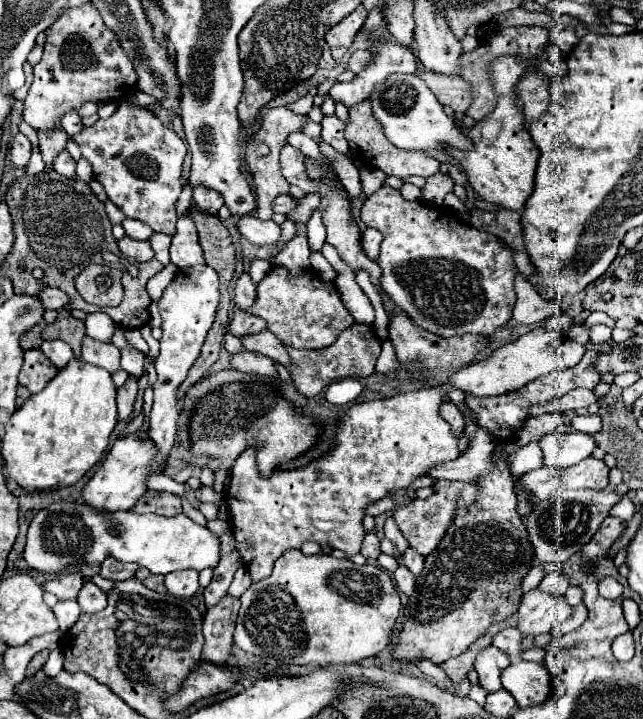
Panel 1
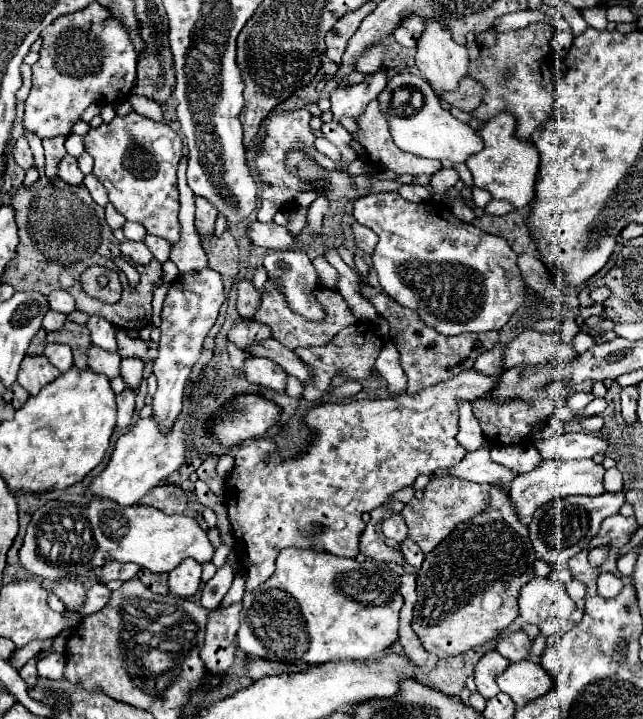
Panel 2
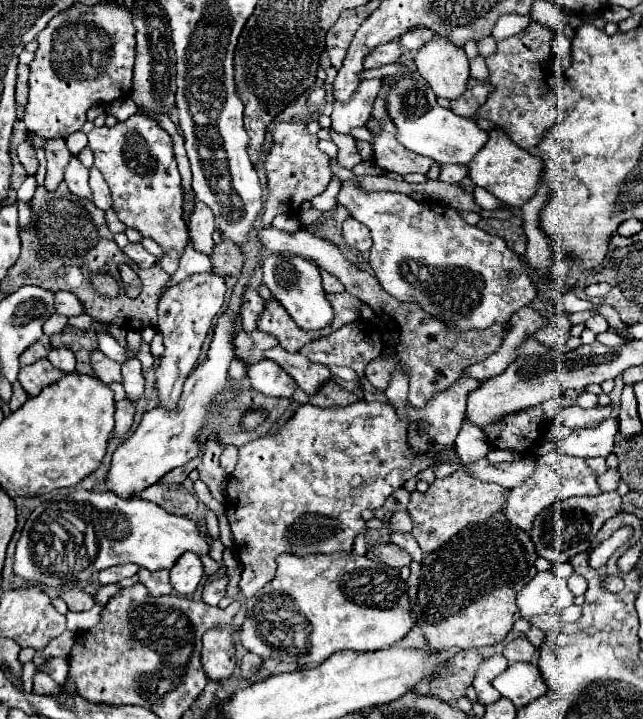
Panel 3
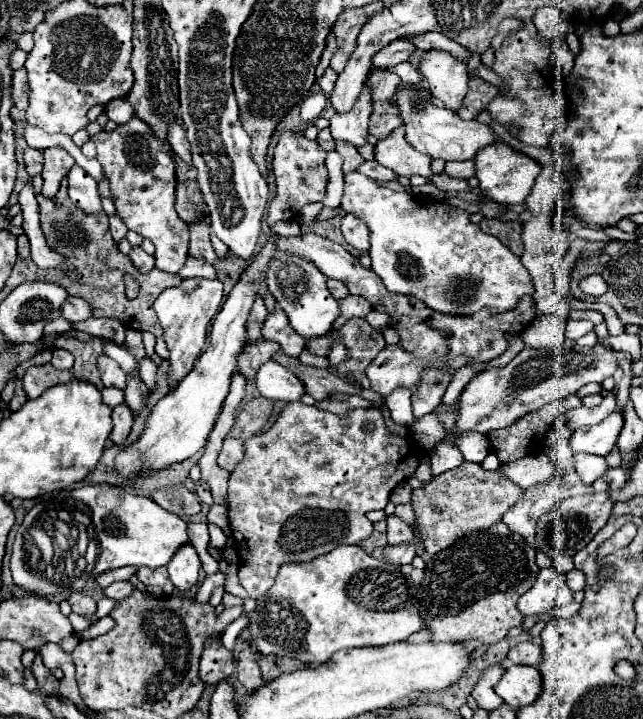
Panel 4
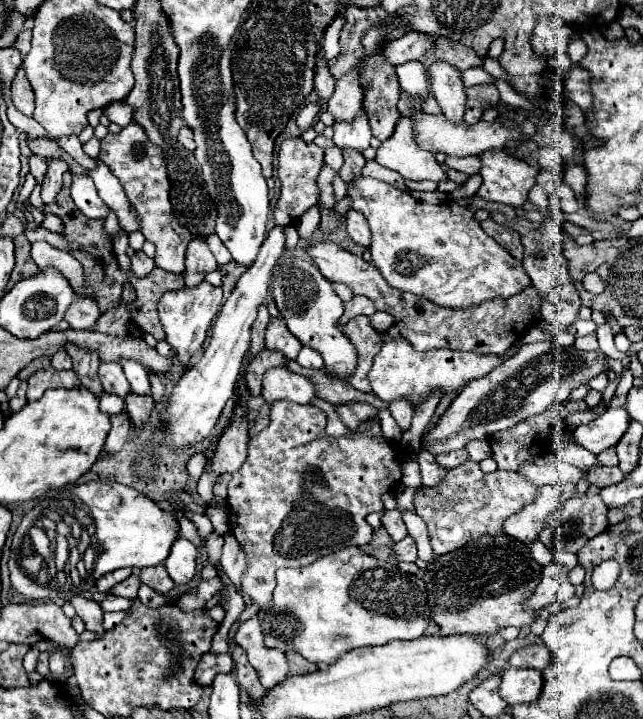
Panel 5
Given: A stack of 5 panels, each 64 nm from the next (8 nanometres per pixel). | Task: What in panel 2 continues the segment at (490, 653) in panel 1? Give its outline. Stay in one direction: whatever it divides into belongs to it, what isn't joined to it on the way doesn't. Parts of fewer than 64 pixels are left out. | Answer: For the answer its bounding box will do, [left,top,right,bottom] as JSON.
[474,650,508,700]

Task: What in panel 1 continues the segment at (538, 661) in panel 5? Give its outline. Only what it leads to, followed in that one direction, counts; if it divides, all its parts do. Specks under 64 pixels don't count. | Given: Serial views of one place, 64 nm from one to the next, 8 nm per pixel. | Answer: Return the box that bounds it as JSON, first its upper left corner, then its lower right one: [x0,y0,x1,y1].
[494,628,522,658]

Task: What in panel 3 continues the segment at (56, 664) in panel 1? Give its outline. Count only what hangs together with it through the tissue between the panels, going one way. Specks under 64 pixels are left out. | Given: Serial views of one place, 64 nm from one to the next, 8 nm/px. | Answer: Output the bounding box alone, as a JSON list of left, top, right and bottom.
[42,658,68,684]

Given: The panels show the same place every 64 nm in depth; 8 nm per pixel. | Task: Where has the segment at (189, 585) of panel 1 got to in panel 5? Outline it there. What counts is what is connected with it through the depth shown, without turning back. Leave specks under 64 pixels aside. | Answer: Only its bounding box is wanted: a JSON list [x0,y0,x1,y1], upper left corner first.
[164,534,198,584]

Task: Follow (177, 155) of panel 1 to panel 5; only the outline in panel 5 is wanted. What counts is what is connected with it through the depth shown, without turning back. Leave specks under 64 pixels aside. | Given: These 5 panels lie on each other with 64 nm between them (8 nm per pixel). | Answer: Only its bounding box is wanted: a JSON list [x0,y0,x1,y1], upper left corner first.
[100,122,192,272]

